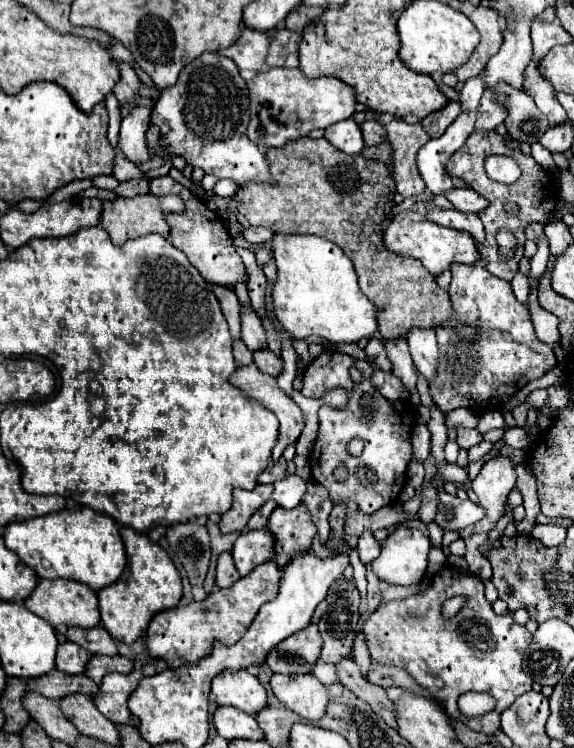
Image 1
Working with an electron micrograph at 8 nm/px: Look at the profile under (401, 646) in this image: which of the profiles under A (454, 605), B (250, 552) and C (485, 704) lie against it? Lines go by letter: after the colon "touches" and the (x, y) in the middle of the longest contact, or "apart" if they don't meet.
A: touches (450, 598)
B: apart
C: touches (476, 691)

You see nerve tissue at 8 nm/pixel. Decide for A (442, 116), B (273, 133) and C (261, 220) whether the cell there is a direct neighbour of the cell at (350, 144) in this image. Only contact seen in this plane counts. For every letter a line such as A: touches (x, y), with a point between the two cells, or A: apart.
A: apart
B: touches (338, 122)
C: touches (339, 148)

